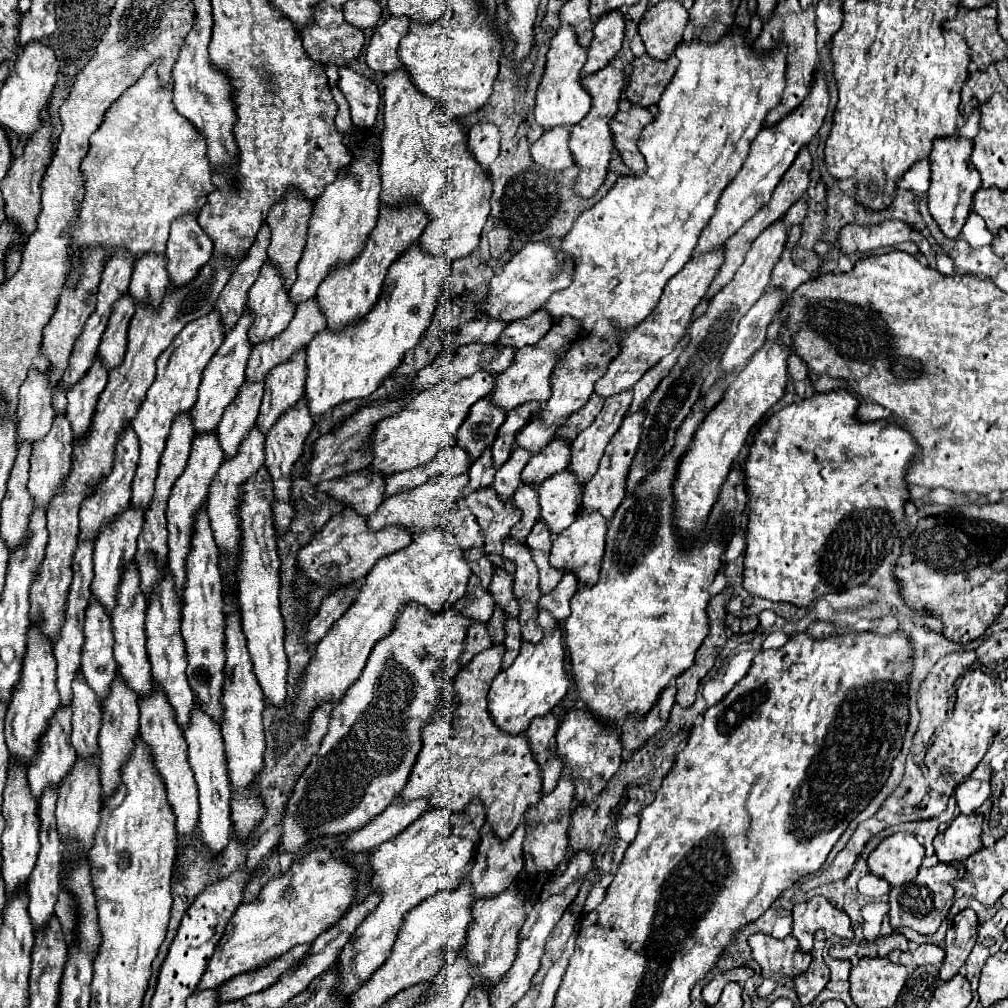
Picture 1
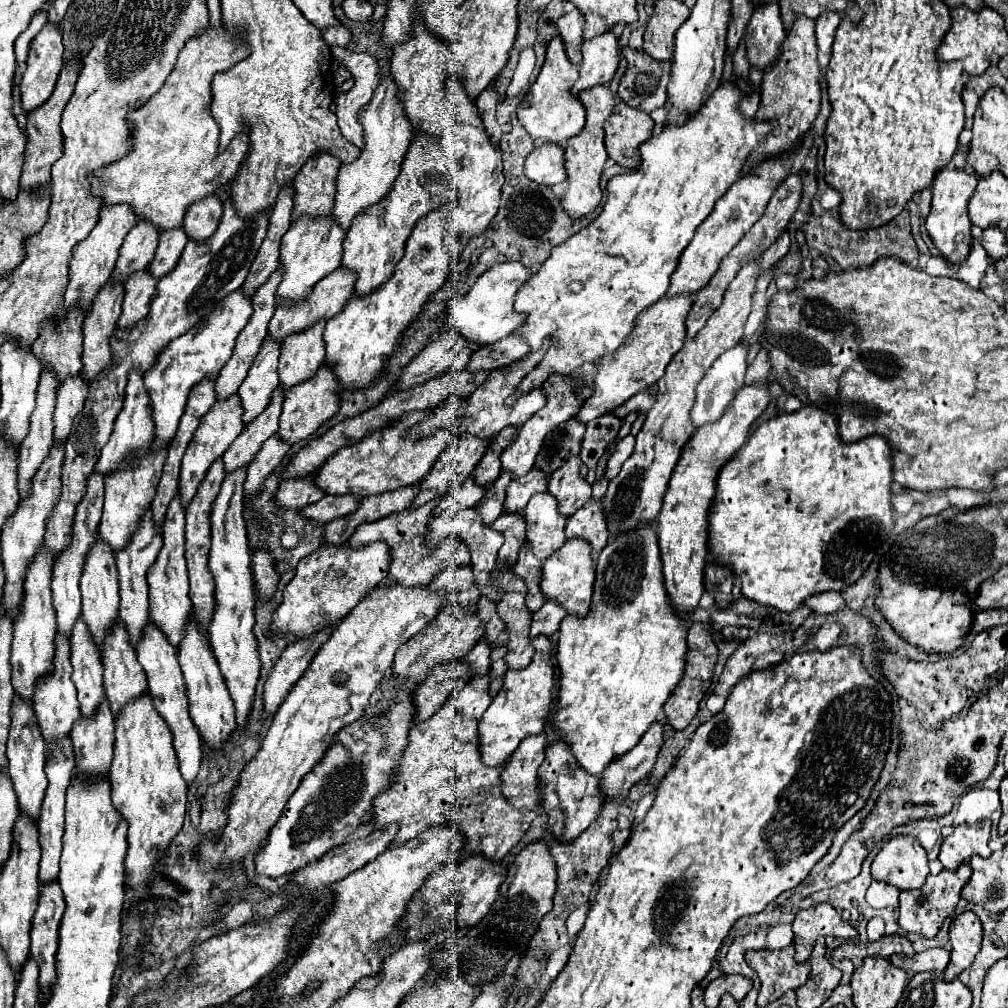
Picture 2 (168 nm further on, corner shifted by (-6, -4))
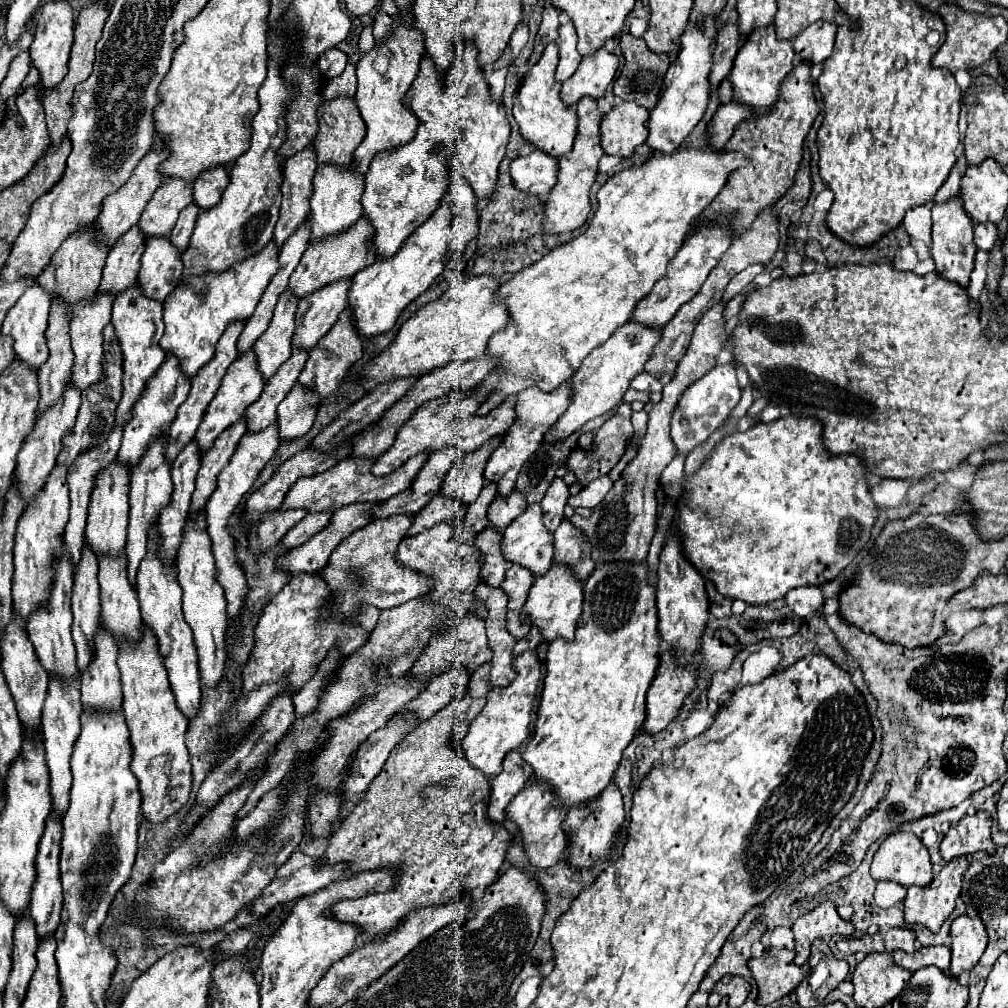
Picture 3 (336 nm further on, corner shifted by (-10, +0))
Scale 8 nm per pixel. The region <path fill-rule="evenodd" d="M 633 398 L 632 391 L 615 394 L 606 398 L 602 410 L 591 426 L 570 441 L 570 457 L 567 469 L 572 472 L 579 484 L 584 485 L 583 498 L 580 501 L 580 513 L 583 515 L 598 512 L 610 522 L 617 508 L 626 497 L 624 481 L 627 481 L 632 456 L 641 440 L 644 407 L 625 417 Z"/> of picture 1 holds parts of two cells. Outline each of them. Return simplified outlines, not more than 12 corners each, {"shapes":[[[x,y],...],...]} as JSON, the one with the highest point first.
{"shapes":[[[632,391],[606,398],[593,424],[570,441],[567,469],[579,484],[597,473]],[[644,407],[624,417],[584,484],[580,513],[610,522],[626,497]]]}

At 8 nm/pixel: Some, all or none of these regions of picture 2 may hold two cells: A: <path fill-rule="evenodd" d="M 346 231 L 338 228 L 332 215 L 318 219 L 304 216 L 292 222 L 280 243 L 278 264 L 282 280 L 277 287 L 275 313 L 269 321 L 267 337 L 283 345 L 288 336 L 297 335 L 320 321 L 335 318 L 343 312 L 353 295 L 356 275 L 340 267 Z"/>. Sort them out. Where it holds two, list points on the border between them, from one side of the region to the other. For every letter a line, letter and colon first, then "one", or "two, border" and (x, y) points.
A: two, border (339, 267), (325, 275), (303, 300), (295, 304), (276, 306)

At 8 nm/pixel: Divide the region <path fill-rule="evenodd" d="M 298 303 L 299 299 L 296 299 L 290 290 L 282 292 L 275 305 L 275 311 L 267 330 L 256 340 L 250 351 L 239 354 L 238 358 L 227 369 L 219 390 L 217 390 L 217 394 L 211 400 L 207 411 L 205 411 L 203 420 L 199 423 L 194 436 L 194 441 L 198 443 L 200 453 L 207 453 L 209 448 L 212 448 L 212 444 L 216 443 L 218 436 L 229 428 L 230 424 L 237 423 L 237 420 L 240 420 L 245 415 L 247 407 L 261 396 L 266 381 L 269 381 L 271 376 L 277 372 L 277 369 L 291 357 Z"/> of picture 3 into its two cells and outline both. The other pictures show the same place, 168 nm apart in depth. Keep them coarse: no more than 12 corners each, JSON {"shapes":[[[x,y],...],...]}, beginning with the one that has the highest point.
{"shapes":[[[282,292],[251,349],[266,381],[291,357],[299,299]],[[239,354],[194,436],[204,454],[259,399],[257,354]]]}

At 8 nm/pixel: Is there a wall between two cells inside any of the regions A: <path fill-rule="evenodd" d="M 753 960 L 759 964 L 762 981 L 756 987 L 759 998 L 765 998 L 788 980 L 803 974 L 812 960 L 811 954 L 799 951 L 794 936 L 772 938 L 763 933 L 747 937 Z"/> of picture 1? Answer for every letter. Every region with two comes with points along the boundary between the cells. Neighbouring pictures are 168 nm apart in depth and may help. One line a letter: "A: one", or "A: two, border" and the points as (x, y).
A: one

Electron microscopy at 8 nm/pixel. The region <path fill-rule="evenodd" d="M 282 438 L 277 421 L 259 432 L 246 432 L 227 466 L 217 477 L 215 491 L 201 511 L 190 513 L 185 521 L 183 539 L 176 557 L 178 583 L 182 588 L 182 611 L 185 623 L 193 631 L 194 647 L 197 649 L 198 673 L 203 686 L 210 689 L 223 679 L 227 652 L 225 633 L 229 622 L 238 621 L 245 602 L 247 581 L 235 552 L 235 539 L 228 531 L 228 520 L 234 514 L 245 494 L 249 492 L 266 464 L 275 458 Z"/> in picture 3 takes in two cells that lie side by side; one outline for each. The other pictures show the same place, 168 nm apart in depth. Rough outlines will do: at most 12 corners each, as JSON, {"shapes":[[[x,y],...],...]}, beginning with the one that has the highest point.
{"shapes":[[[277,421],[245,431],[219,473],[207,533],[238,621],[248,588],[227,523],[282,440]],[[205,507],[190,513],[176,557],[198,673],[223,679],[229,625]]]}

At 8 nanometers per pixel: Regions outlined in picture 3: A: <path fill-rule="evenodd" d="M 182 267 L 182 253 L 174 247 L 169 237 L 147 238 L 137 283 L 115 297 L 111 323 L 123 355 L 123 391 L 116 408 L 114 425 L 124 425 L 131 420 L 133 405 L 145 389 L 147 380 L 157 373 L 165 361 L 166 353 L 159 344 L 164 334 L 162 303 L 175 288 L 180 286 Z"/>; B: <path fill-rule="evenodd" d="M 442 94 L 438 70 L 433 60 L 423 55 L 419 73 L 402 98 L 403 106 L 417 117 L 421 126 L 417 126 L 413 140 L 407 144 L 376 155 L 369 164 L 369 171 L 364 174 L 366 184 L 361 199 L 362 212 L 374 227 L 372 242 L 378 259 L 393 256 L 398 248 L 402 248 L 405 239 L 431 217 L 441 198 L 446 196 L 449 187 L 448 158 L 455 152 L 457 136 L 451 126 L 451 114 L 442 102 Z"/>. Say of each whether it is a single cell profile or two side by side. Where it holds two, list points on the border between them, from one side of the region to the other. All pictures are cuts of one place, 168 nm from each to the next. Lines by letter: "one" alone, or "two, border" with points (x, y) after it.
A: two, border (138, 282), (141, 291), (146, 296), (162, 302)
B: one

